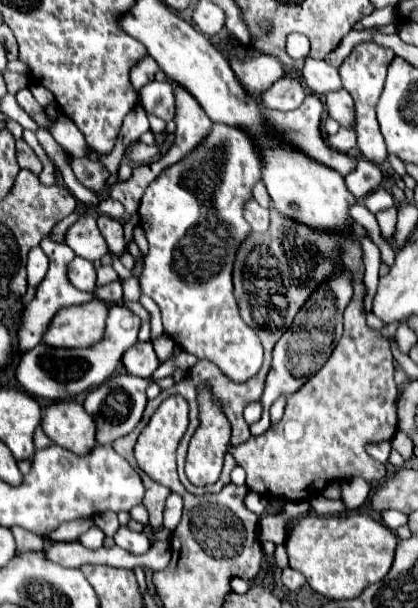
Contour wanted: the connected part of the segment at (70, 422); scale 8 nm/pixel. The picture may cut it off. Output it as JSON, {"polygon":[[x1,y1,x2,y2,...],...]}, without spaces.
{"polygon":[[56,401,44,409,44,433,72,453,88,453,96,445,96,429,92,417,76,401]]}

